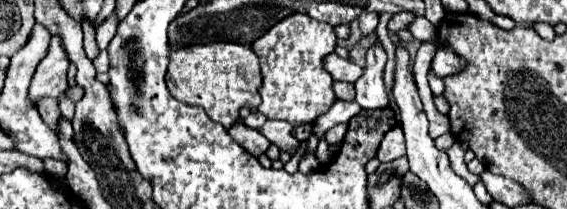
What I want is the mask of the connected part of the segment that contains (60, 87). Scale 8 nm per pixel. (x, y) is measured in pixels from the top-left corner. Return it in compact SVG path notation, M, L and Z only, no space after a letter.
M53 37L47 57L37 65L37 71L33 75L29 87L29 99L33 103L37 103L41 97L59 99L67 89L67 67L69 59L65 57L65 51L61 49L57 37Z

